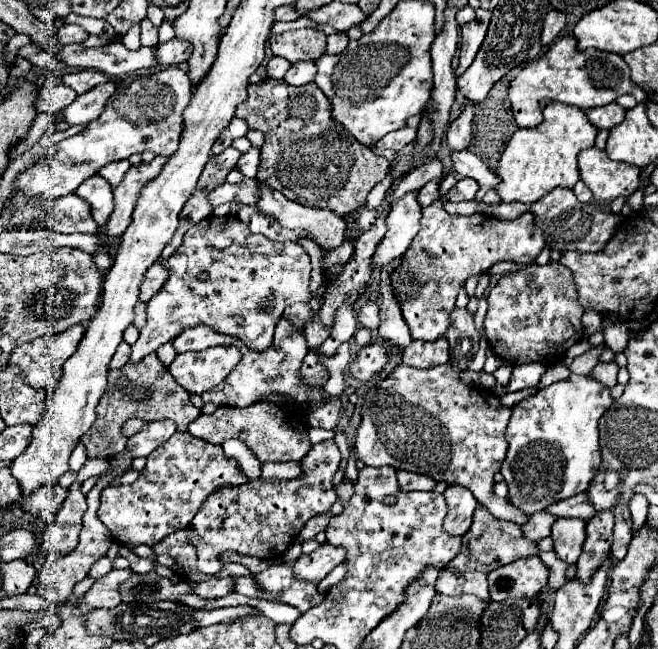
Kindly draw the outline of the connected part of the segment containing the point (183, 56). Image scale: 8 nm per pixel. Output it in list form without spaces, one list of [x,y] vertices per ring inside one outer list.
[[[173,38],[165,44],[159,44],[159,48],[157,48],[157,58],[165,66],[187,62],[189,56],[191,56],[191,44],[183,42],[183,40],[177,40],[177,38]]]

